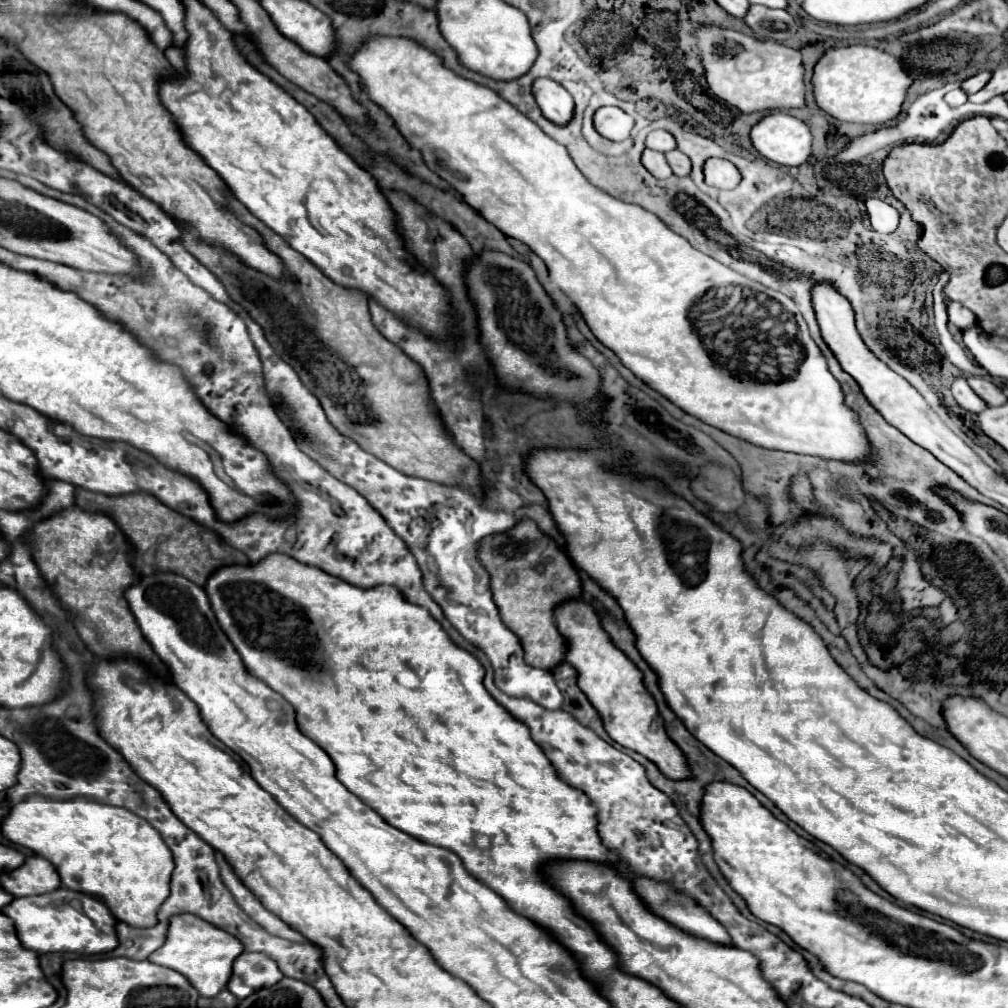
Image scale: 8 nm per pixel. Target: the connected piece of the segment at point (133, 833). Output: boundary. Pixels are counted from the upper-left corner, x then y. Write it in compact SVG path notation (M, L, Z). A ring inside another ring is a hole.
M33 794L11 808L11 812L1 822L1 834L11 844L29 848L37 856L53 862L65 888L105 900L105 904L109 906L109 910L117 920L135 928L151 928L157 924L157 910L169 896L173 856L167 850L161 834L141 816L125 808L101 804L89 798L51 800Z

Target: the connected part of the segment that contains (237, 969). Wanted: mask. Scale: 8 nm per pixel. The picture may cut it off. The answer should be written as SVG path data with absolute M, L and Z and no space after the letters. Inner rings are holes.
M243 952L233 962L233 974L227 982L227 990L235 998L247 998L261 986L273 986L283 978L277 962L261 952Z

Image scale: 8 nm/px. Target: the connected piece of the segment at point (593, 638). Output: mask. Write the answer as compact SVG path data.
M583 600L565 602L563 608L555 610L555 620L557 628L567 638L569 650L565 660L577 668L579 686L589 698L589 702L595 706L595 710L601 714L607 734L617 744L649 758L667 778L689 780L689 762L681 748L667 736L655 698L643 684L641 670L637 670L637 666L629 662L629 658L611 644L595 610L587 606Z

